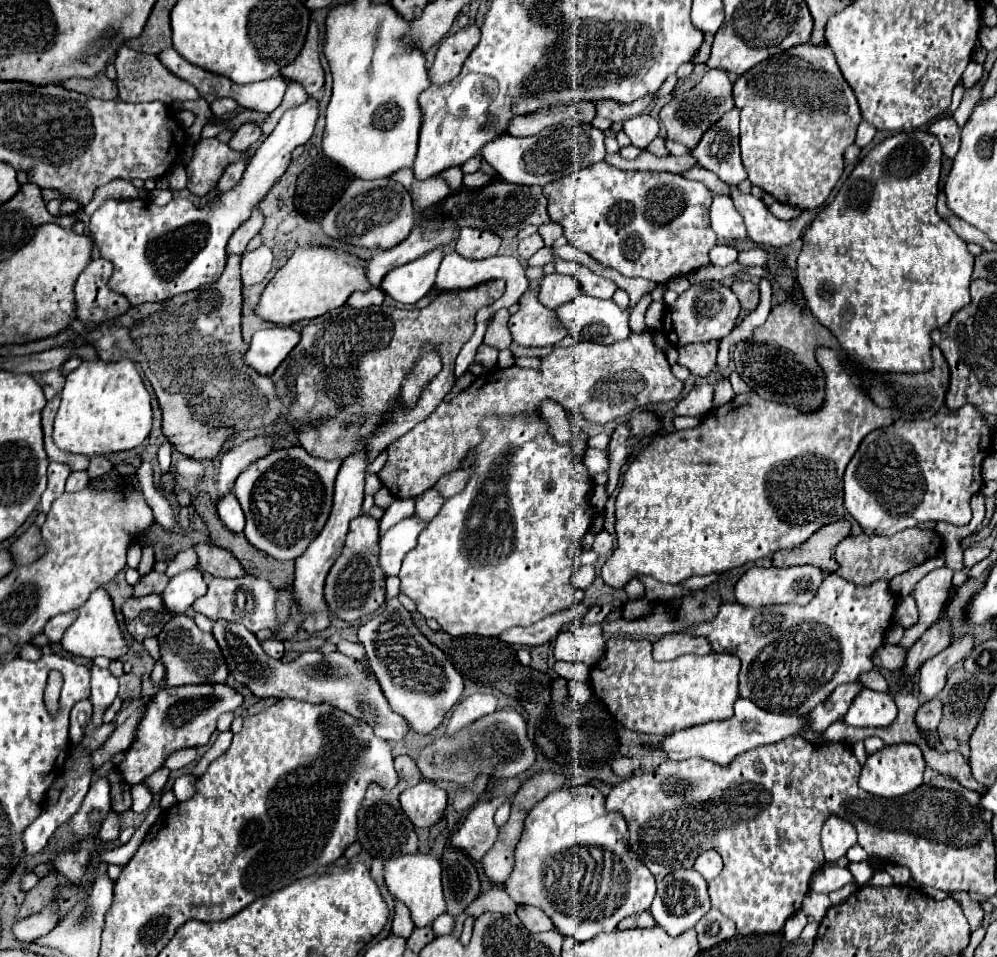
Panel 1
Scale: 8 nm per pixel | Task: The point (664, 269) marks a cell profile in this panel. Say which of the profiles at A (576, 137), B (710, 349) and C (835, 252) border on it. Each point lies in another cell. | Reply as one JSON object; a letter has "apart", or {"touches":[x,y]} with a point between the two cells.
{"A":{"touches":[572,172]},"B":"apart","C":"apart"}

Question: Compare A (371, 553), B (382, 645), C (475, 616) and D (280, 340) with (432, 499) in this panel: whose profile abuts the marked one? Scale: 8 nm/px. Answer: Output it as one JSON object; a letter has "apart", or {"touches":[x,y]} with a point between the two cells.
{"A":"apart","B":"apart","C":{"touches":[439,510]},"D":"apart"}

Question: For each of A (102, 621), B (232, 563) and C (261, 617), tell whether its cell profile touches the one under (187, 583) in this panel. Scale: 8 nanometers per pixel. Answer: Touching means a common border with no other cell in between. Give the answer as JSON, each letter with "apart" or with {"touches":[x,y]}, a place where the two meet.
{"A":"apart","B":{"touches":[202,571]},"C":{"touches":[200,596]}}

